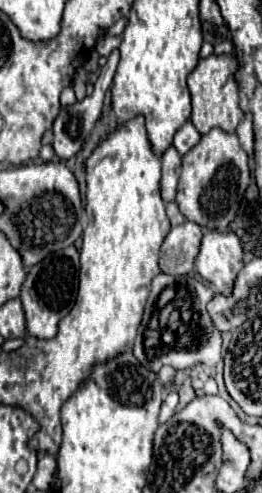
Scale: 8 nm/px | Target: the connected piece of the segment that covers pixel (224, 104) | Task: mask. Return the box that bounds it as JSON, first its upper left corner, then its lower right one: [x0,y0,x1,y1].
[187,56,243,134]

